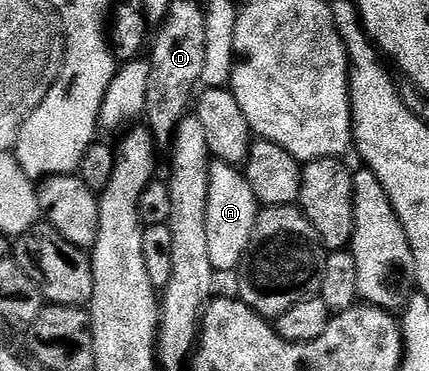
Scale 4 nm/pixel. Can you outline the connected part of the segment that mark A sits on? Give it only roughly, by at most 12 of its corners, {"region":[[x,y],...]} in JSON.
{"region":[[214,161],[208,259],[237,270],[260,206],[241,168]]}

